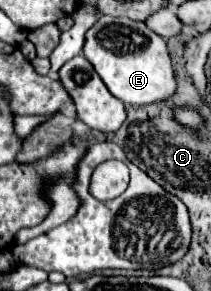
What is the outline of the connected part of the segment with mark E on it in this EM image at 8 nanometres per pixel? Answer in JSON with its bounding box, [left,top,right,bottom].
[84,16,176,106]

